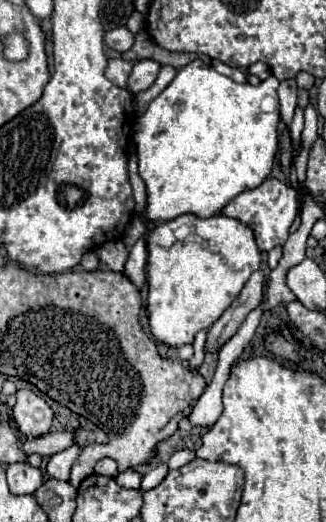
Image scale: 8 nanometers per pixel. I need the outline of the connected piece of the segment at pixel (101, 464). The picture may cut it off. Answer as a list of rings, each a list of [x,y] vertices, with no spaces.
[[[103,458],[103,460],[99,460],[99,462],[95,464],[95,474],[115,478],[115,476],[117,476],[117,464],[115,464],[115,460],[111,460],[111,458]]]

